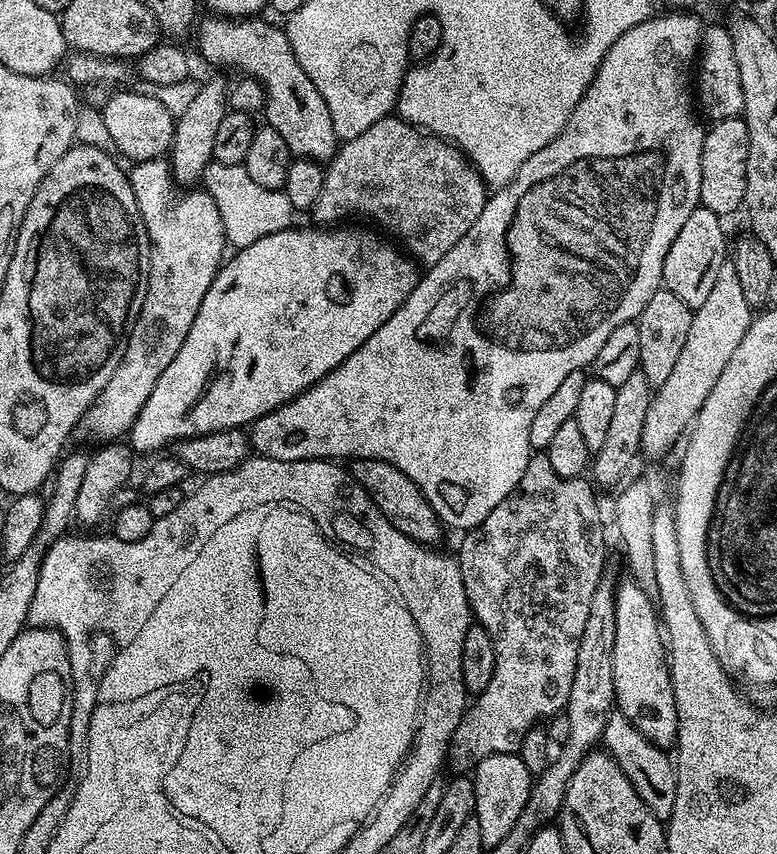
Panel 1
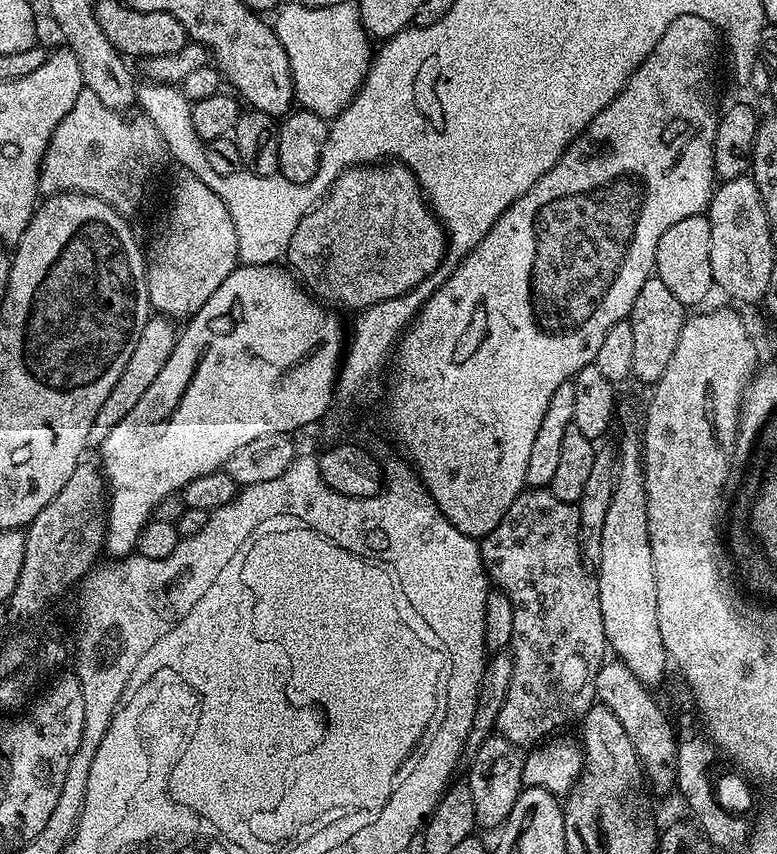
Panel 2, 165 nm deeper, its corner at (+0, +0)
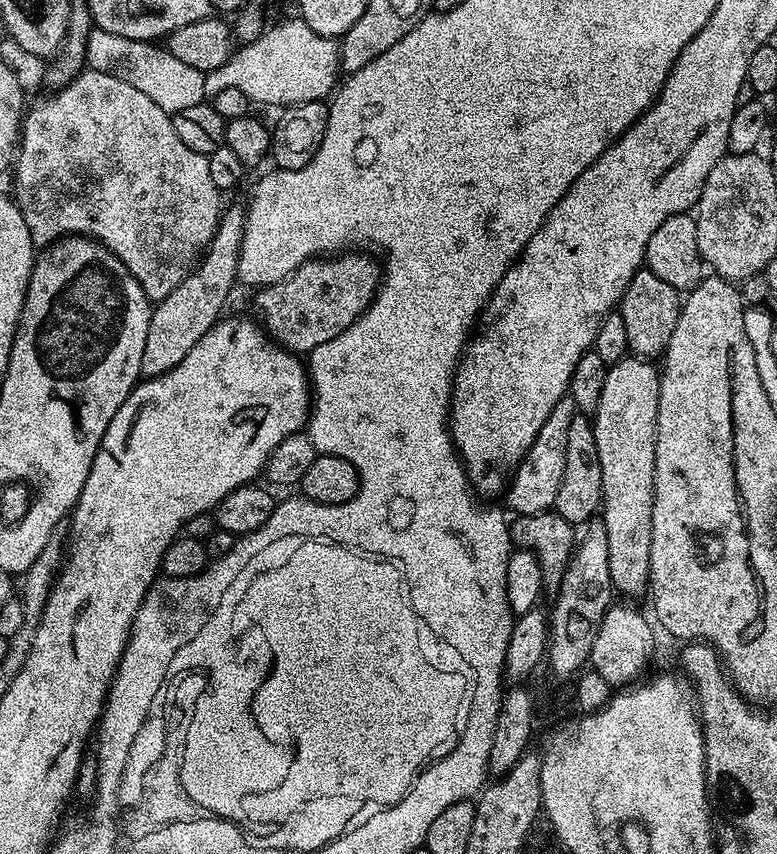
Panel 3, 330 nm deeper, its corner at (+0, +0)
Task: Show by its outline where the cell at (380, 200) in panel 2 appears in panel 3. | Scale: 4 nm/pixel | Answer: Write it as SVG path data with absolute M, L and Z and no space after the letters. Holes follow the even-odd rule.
M348 256L345 260L320 260L324 258L309 258L304 261L303 264L300 265L299 268L296 269L295 272L287 275L284 279L279 280L276 284L270 284L259 289L260 292L256 296L256 304L260 307L260 312L264 316L272 316L272 320L276 323L276 332L280 336L284 336L283 343L287 345L291 351L297 354L307 354L312 351L312 349L317 348L319 344L322 342L330 342L330 338L334 338L338 334L342 334L342 330L346 330L352 325L353 322L359 318L364 311L367 310L369 304L372 303L374 297L377 295L378 292L378 285L381 283L382 280L382 268L375 264L374 261L371 260L368 256L360 256L355 260L354 257Z

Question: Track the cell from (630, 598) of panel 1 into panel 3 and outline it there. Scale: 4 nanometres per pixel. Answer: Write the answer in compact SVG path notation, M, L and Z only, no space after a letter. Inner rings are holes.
M625 358L611 365L602 386L602 398L592 420L594 442L598 442L598 462L602 466L602 521L609 543L610 578L617 593L636 596L649 587L650 542L654 514L654 474L656 473L656 423L660 397L660 372L644 358Z

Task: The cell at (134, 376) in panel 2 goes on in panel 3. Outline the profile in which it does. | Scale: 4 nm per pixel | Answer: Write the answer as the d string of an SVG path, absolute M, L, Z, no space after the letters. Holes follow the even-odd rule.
M243 207L228 208L221 211L219 224L203 253L202 259L195 265L191 272L180 285L174 286L164 300L159 301L151 309L148 317L148 333L146 334L146 347L142 350L141 377L151 378L161 376L194 347L194 342L202 338L221 319L224 303L232 292L232 287L237 287L238 258L244 237L244 218L246 212Z

